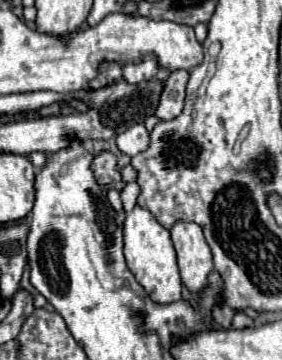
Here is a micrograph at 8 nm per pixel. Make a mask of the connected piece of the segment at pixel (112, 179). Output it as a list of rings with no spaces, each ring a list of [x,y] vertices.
[[[100,153],[94,157],[94,175],[98,177],[98,183],[102,187],[110,185],[116,189],[122,189],[122,179],[120,179],[120,169],[116,167],[116,157],[112,153]]]

